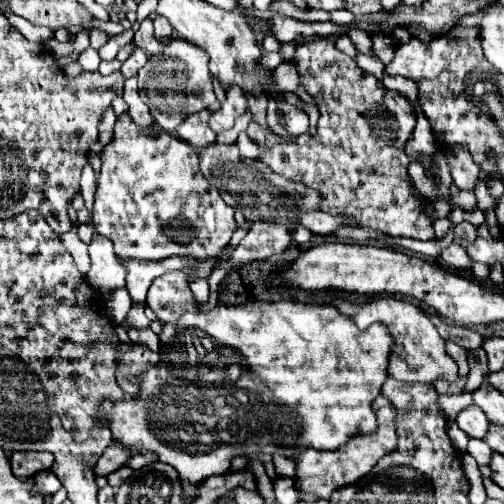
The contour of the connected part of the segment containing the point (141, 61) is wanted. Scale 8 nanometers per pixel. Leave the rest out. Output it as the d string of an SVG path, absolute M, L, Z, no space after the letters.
M134 49L134 53L130 55L130 59L126 63L122 63L122 71L126 71L126 77L136 77L138 71L146 65L148 57L142 49Z

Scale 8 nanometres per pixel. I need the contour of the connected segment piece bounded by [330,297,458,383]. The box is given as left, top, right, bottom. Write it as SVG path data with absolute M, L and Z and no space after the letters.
M382 297L362 305L334 299L330 305L334 305L342 315L350 317L356 325L372 325L376 321L388 325L390 335L394 339L394 345L390 349L390 359L388 359L390 377L406 383L432 383L436 379L448 379L448 381L458 379L458 367L452 361L452 357L446 355L444 339L440 337L432 321L426 317L426 313L414 303L398 301L394 297Z

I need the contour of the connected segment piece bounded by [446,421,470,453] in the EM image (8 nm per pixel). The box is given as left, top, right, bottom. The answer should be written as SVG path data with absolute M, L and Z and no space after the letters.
M448 421L448 423L446 423L446 433L448 433L450 441L454 443L454 447L456 447L460 453L466 453L466 445L468 445L470 437L468 437L462 429L458 429L458 425L456 425L454 421Z

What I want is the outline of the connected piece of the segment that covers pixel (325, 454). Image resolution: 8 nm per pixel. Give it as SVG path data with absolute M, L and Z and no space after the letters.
M380 395L378 399L374 399L372 409L374 409L376 419L378 419L378 429L374 433L352 437L338 451L314 451L314 449L306 449L304 453L298 453L294 457L294 463L296 463L294 485L300 491L318 495L322 499L330 499L332 491L336 491L342 485L352 485L352 483L360 481L362 477L366 477L370 473L370 469L378 463L380 457L384 457L386 453L394 451L398 435L396 435L396 425L394 425L394 409L392 409L390 401Z

